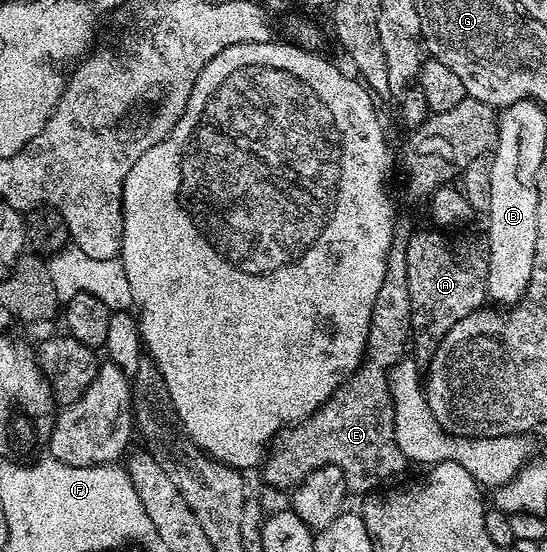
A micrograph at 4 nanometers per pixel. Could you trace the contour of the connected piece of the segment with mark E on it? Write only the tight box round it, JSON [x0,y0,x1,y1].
[261,235,410,495]

